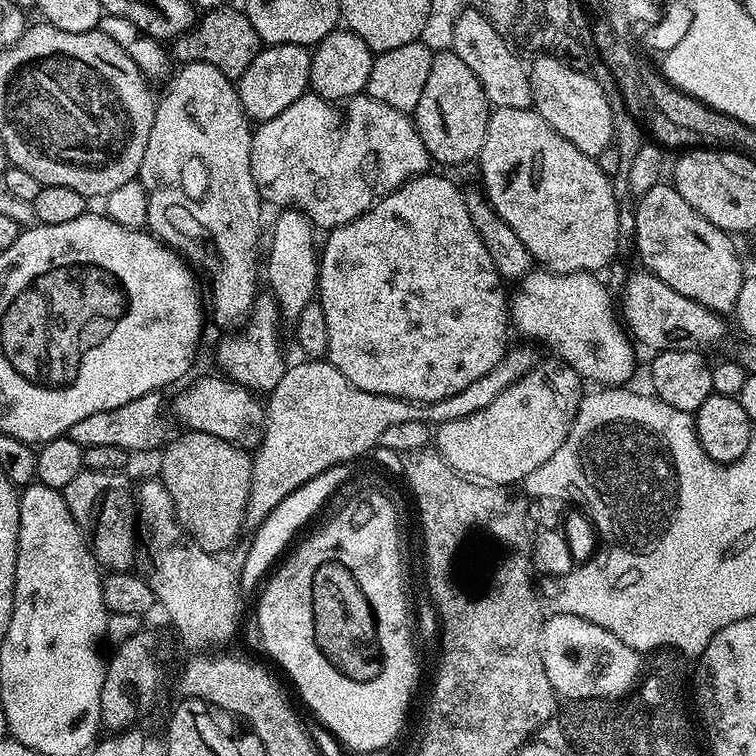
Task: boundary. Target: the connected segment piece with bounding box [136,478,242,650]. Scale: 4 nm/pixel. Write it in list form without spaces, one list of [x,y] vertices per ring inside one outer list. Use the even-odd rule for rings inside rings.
[[[152,478],[146,481],[138,490],[136,501],[136,514],[141,527],[148,529],[148,558],[150,560],[150,574],[146,579],[154,590],[157,605],[168,611],[170,619],[176,623],[180,636],[189,644],[192,650],[208,650],[211,644],[224,644],[236,632],[240,624],[240,581],[237,573],[228,564],[223,564],[223,559],[200,546],[189,536],[189,532],[176,520],[173,509],[173,500],[159,479]]]

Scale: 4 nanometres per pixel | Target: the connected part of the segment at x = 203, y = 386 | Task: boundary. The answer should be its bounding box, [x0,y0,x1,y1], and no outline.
[170,374,266,450]

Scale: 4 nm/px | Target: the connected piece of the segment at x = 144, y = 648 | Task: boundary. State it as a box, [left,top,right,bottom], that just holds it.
[100,630,160,733]

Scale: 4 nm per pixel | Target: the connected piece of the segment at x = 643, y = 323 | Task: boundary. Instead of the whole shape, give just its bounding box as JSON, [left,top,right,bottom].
[622,271,728,354]

